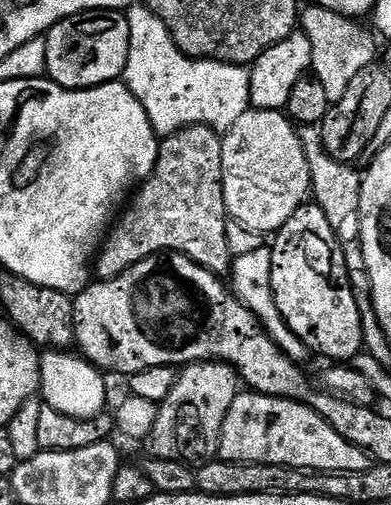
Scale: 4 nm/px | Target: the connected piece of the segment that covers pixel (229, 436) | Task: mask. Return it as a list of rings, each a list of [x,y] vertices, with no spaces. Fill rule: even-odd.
[[[253,390],[243,391],[232,402],[224,418],[217,459],[241,464],[271,464],[285,468],[301,468],[315,474],[324,472],[363,472],[372,466],[372,460],[363,449],[345,440],[328,424],[320,413],[300,401],[287,400],[285,396],[264,396]]]

